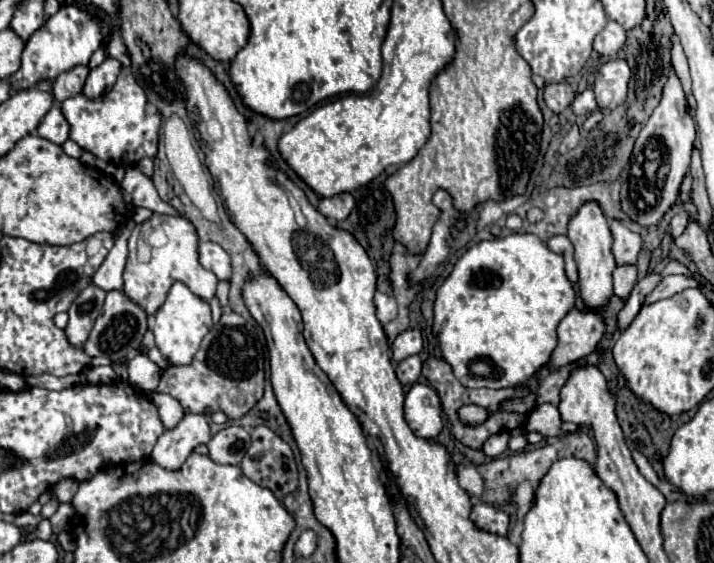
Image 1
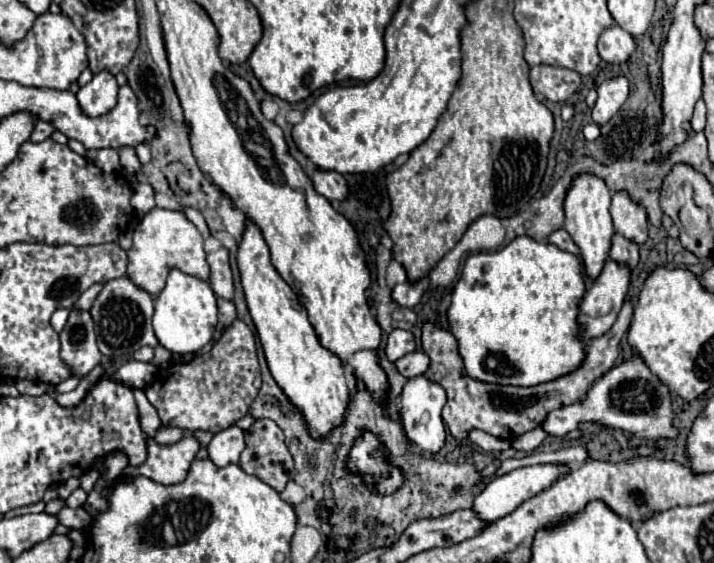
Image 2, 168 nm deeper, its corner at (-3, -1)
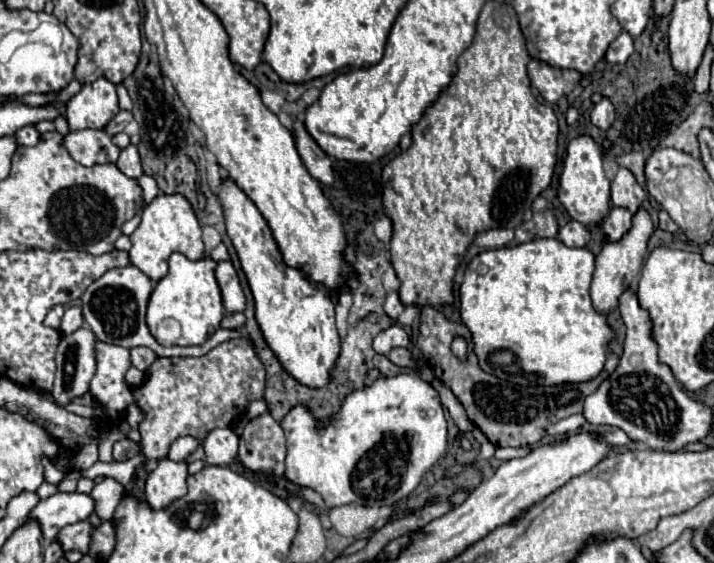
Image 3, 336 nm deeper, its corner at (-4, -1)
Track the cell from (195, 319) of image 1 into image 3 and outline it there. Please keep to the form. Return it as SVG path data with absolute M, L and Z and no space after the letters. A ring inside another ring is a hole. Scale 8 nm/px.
M179 252L171 254L169 272L155 284L149 296L149 304L147 304L147 328L157 340L159 340L157 326L165 318L173 318L181 326L179 338L173 340L177 346L203 344L209 338L209 334L219 328L221 318L225 316L225 310L221 302L221 290L215 280L215 266L217 262L211 256L189 260L187 256Z

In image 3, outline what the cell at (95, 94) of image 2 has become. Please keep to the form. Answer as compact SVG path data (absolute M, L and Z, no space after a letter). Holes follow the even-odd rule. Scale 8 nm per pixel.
M99 78L85 84L65 106L65 118L69 130L103 128L119 112L115 84L107 78Z

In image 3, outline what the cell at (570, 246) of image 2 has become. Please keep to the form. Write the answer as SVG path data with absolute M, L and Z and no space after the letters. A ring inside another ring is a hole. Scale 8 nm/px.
M569 220L561 230L559 230L559 240L567 246L585 246L589 242L589 230L577 220Z

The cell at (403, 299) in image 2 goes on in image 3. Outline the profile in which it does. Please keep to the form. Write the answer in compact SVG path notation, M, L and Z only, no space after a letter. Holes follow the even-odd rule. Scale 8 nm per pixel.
M389 292L389 294L387 294L383 308L385 308L385 314L387 314L391 320L397 320L397 316L405 310L405 306L401 304L397 292Z

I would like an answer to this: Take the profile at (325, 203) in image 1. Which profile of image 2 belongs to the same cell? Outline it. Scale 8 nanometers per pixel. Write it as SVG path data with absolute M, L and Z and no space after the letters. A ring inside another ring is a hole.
M316 170L316 174L312 176L312 182L314 182L316 192L322 194L324 198L328 198L330 202L342 202L342 200L346 200L348 184L346 184L346 180L344 180L342 174Z

